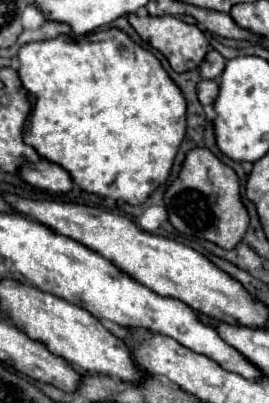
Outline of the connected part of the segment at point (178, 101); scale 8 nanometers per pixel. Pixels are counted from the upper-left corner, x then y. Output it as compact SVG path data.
M107 29L107 31L95 31L95 33L89 33L85 37L55 37L55 39L49 39L49 41L39 41L39 43L25 43L21 49L19 49L19 79L27 91L27 101L31 103L31 117L29 117L29 123L25 127L25 133L23 133L23 141L27 145L31 145L43 159L51 161L51 163L57 163L61 165L69 175L71 175L71 181L73 185L81 187L83 191L87 193L95 193L95 195L101 195L101 197L111 197L111 199L121 199L129 205L141 205L145 203L145 199L169 177L169 171L171 171L171 165L173 165L173 159L175 159L175 153L185 137L185 97L183 93L179 91L179 87L171 81L171 77L165 73L165 69L161 67L159 59L149 53L147 49L139 47L137 43L133 43L123 31L119 29Z

